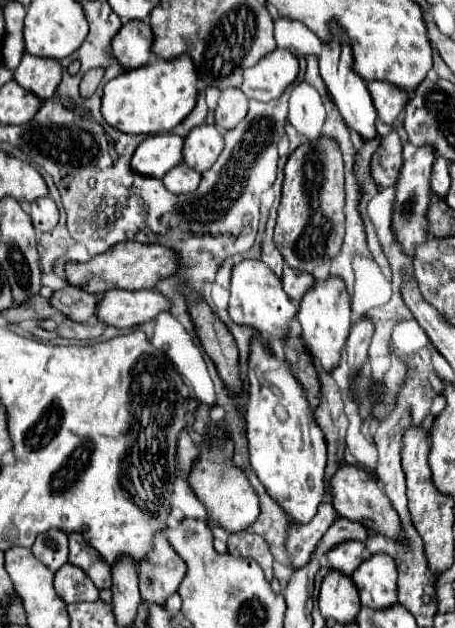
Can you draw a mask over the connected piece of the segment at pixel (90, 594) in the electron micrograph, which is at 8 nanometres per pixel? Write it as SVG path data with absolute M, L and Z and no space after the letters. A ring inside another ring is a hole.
M69 562L55 572L55 590L59 598L67 604L95 602L99 598L99 590L95 588L93 580L89 580L85 570Z

